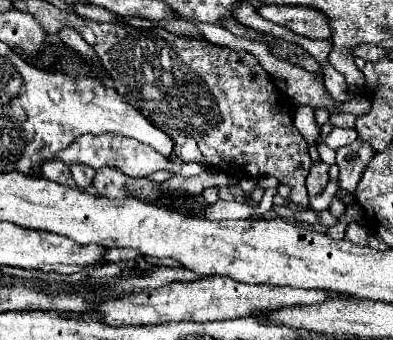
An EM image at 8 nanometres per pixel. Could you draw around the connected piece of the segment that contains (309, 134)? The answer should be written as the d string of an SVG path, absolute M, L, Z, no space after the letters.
M298 105L298 107L296 107L294 121L296 121L296 129L298 129L298 133L304 137L306 145L308 145L308 147L318 145L320 127L318 127L318 123L316 123L316 119L314 119L314 109L312 109L310 105Z

